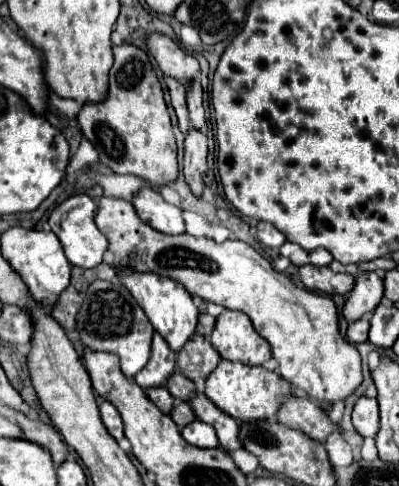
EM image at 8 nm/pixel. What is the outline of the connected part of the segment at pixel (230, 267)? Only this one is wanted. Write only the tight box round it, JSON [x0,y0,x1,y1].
[96,197,362,409]

